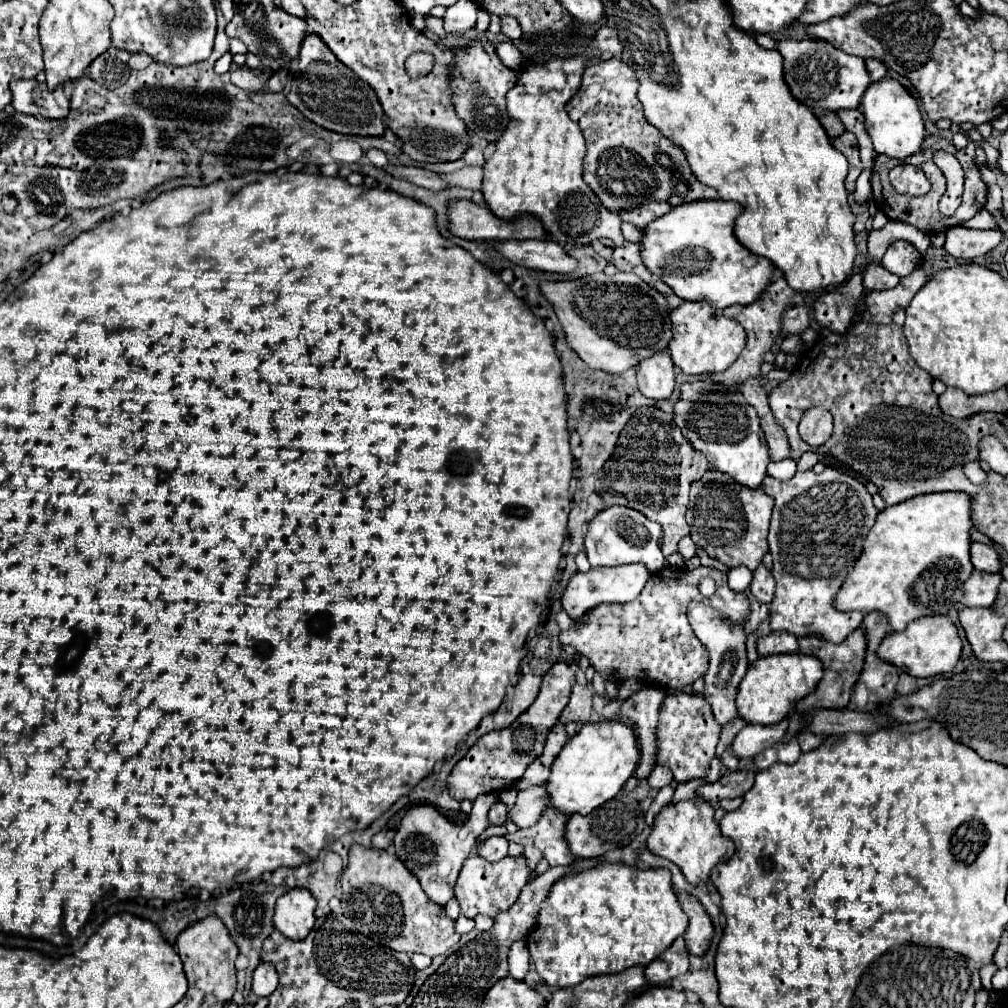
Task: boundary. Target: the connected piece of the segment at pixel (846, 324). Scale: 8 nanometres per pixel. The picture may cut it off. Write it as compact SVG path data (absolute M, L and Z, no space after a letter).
M856 273L840 289L820 295L814 301L814 319L818 321L818 325L830 329L832 333L848 333L862 291L862 275Z

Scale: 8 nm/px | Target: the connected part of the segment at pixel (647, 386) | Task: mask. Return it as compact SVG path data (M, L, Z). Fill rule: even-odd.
M654 353L638 363L636 371L638 389L650 399L668 399L674 391L674 363L668 353Z

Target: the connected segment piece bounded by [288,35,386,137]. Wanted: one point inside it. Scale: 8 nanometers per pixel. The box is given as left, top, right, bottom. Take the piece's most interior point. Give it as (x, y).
(329, 94)

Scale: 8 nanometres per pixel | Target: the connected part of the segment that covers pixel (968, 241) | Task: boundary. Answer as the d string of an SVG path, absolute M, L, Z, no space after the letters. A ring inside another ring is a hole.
M955 226L948 229L944 249L956 259L974 259L986 255L1002 241L1000 229L974 230Z

